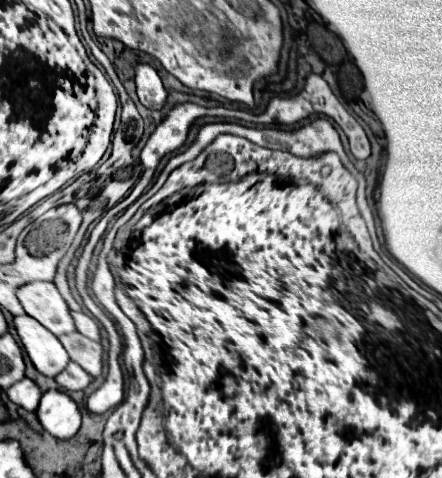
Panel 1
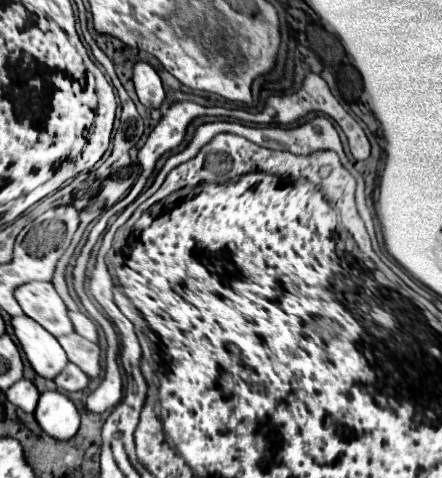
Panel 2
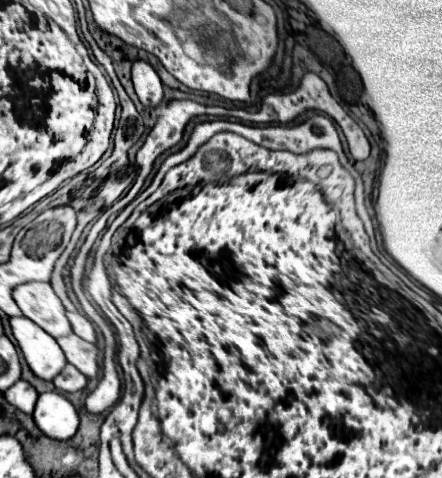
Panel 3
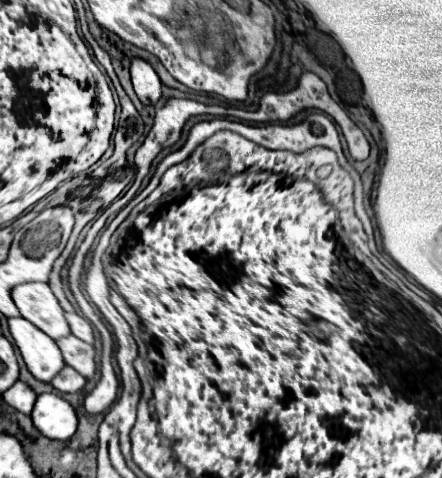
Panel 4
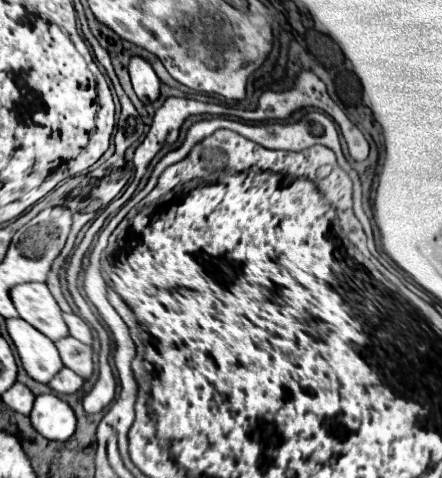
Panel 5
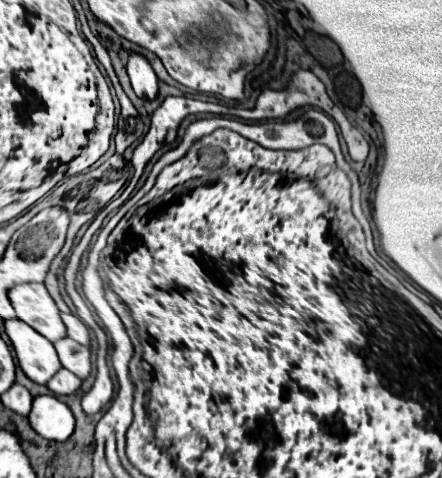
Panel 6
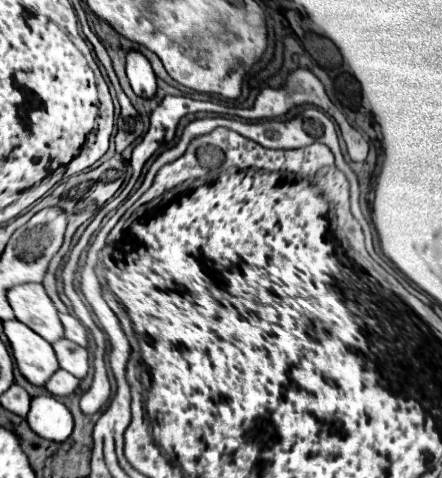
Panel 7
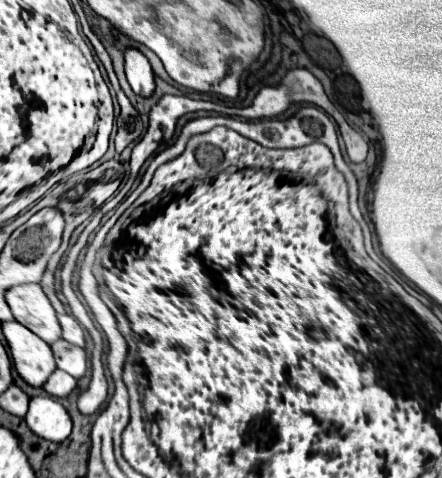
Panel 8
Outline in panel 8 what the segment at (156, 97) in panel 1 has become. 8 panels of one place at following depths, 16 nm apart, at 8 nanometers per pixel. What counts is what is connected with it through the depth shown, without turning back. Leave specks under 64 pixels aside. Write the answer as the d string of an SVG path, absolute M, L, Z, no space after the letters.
M126 48L126 76L128 82L132 86L132 90L138 96L152 96L156 90L156 82L154 82L154 72L150 68L148 58L138 52L136 48Z

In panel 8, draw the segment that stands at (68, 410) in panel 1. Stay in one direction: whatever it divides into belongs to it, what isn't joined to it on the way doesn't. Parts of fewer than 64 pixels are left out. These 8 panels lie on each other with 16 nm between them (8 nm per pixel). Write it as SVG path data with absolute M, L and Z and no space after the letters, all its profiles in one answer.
M38 396L30 400L26 424L34 434L50 442L64 442L72 432L72 418L68 410L52 396Z

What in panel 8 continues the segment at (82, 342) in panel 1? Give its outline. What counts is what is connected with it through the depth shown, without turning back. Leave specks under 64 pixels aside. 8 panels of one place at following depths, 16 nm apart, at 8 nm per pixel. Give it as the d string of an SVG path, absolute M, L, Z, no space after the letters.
M58 340L52 344L52 350L56 352L56 362L58 362L60 370L68 370L76 378L82 378L88 372L90 360L88 360L88 352L84 348L68 344L66 340Z

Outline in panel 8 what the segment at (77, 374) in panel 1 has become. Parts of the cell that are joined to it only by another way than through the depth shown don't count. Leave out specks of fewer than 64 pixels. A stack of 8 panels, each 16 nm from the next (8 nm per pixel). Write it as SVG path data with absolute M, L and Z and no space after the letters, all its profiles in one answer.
M56 370L56 372L48 378L48 382L44 384L44 390L46 390L50 396L60 398L60 396L68 396L76 386L78 386L78 378L70 376L70 374L64 372L64 370Z

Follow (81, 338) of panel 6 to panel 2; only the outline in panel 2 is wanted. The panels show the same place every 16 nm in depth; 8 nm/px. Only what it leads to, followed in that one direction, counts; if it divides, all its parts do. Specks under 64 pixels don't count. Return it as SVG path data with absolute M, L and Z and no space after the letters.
M70 312L70 316L72 316L74 328L76 328L76 332L80 332L80 336L84 336L88 340L98 340L100 338L98 336L98 326L90 316L86 316L82 312Z

